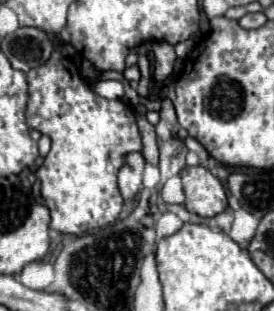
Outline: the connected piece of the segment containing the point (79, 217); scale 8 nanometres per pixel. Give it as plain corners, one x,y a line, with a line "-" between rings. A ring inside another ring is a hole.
54,48
54,54
50,56
48,64
42,64
40,68
28,72
28,86
30,86
30,98
26,108
26,124
28,128
46,134
52,140
52,148
48,156
44,158
42,166
36,170
36,178
42,184
40,192
44,204
50,208
50,216
52,216
50,228
60,234
80,236
94,228
112,224
122,210
122,196
116,182
120,164
124,164
124,156
128,152
142,150
142,138
136,126
134,110
124,100
108,100
96,96
90,84
82,80
78,70
62,56
58,48

